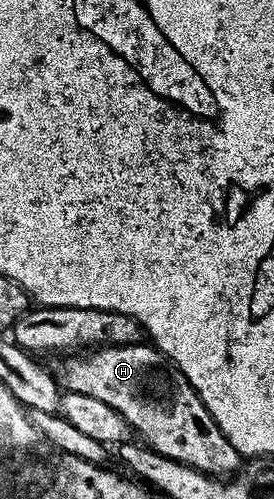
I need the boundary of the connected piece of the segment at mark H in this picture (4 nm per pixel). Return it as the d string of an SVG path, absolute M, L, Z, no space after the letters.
M102 345L90 349L83 359L68 360L65 386L71 391L96 397L96 401L104 401L104 405L122 415L127 428L133 434L135 431L145 446L165 459L174 459L211 477L226 477L237 472L243 466L243 456L207 413L201 399L190 389L186 389L181 399L154 364L160 359L159 352L153 346L142 346Z

